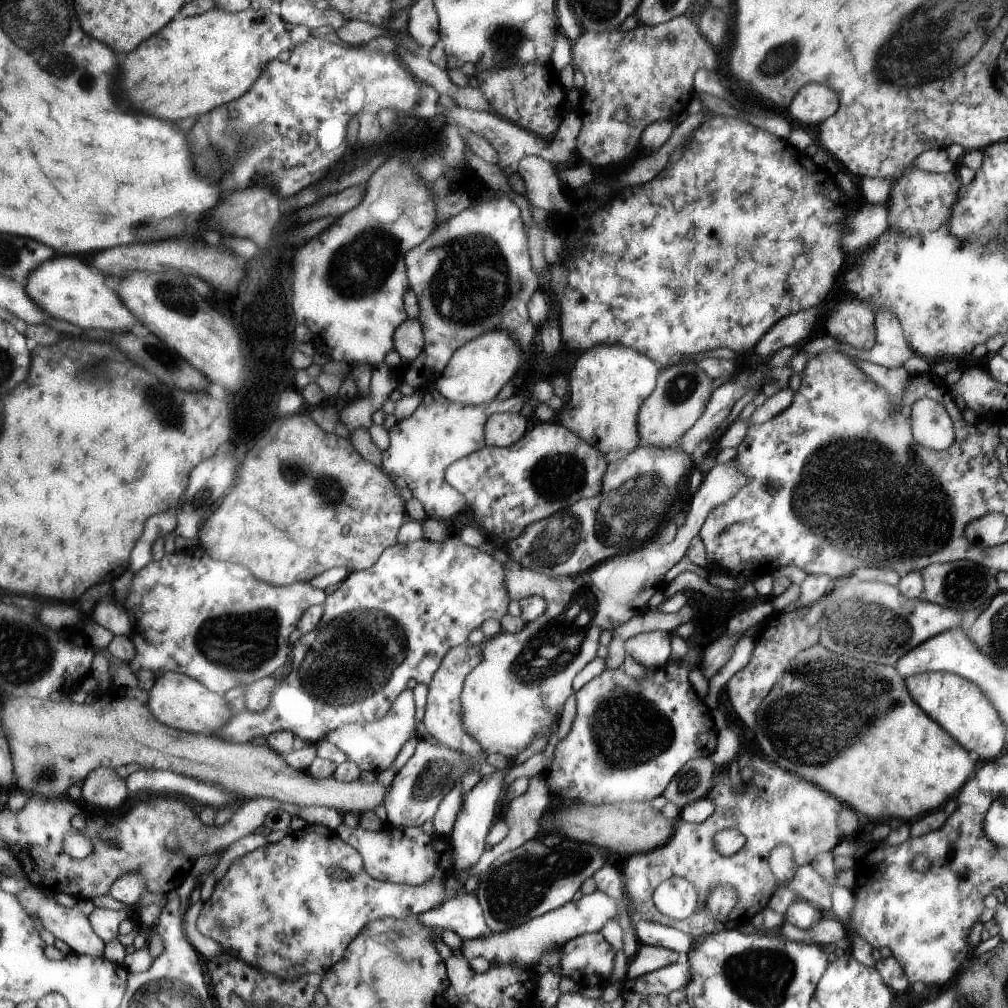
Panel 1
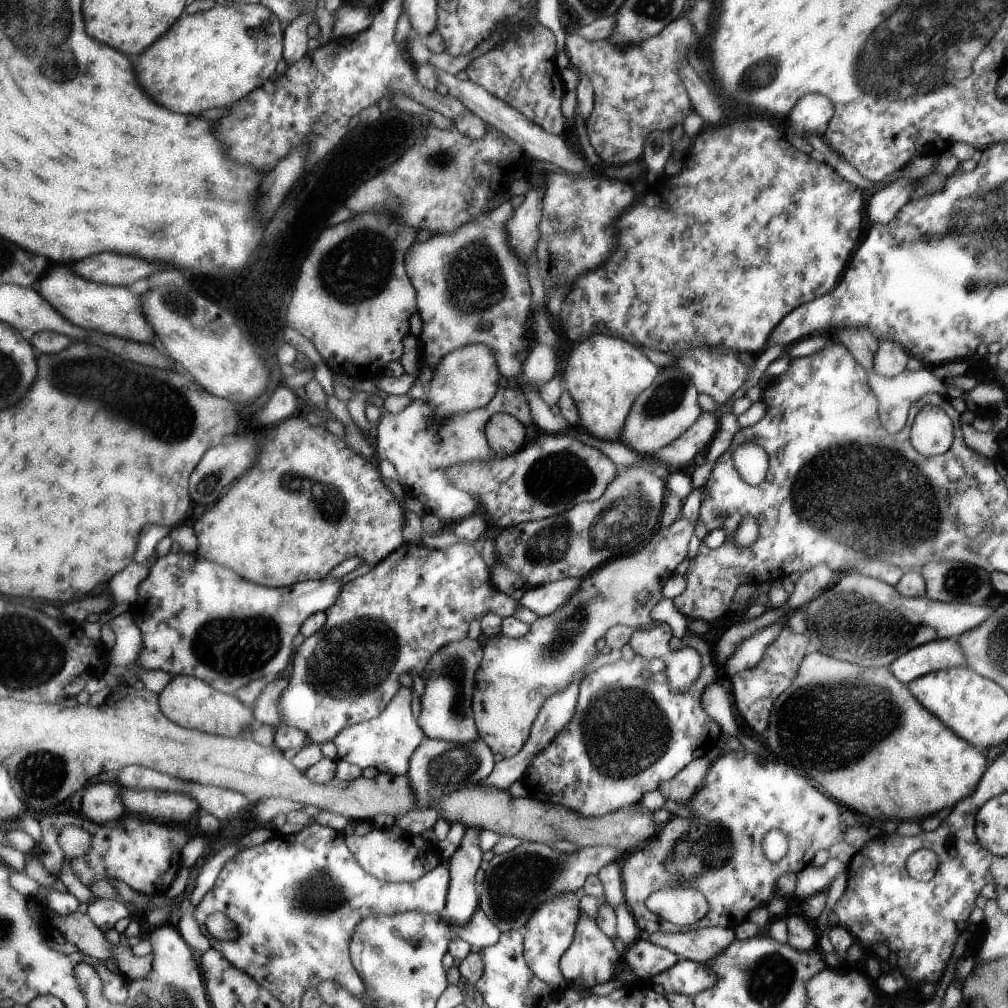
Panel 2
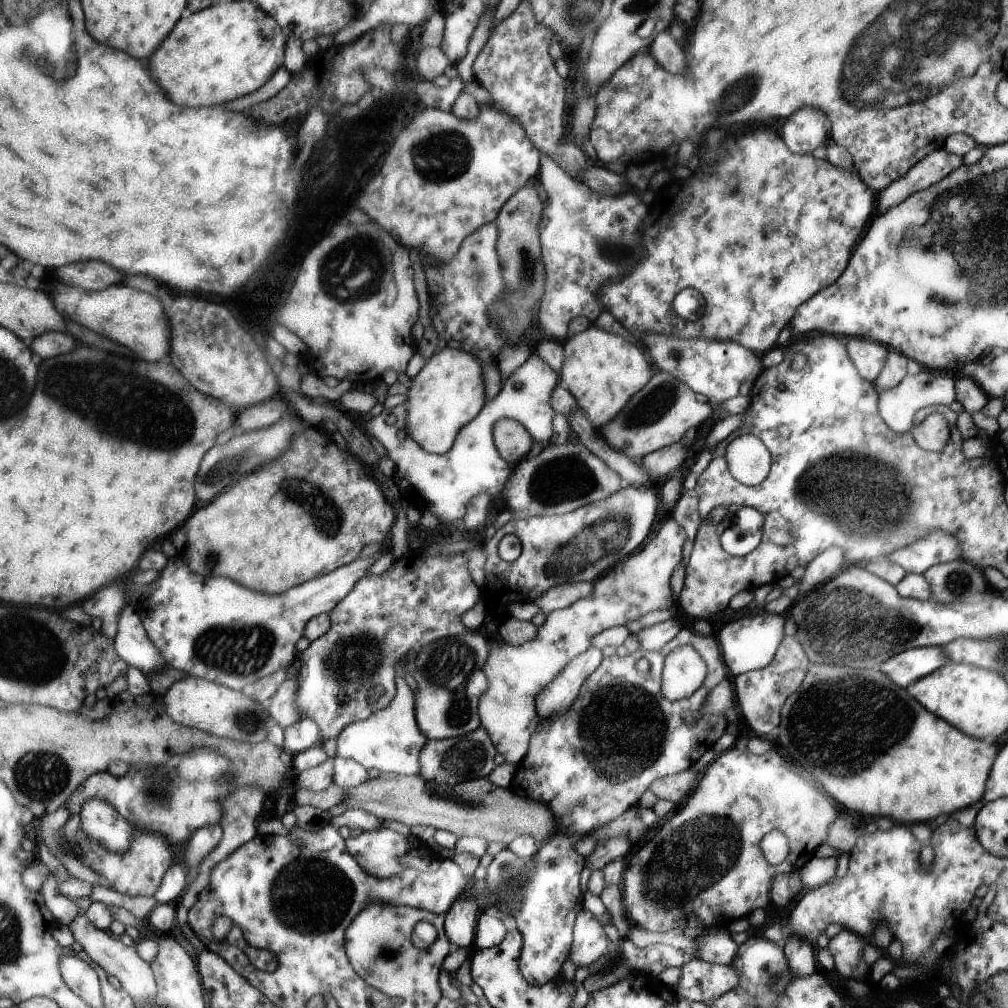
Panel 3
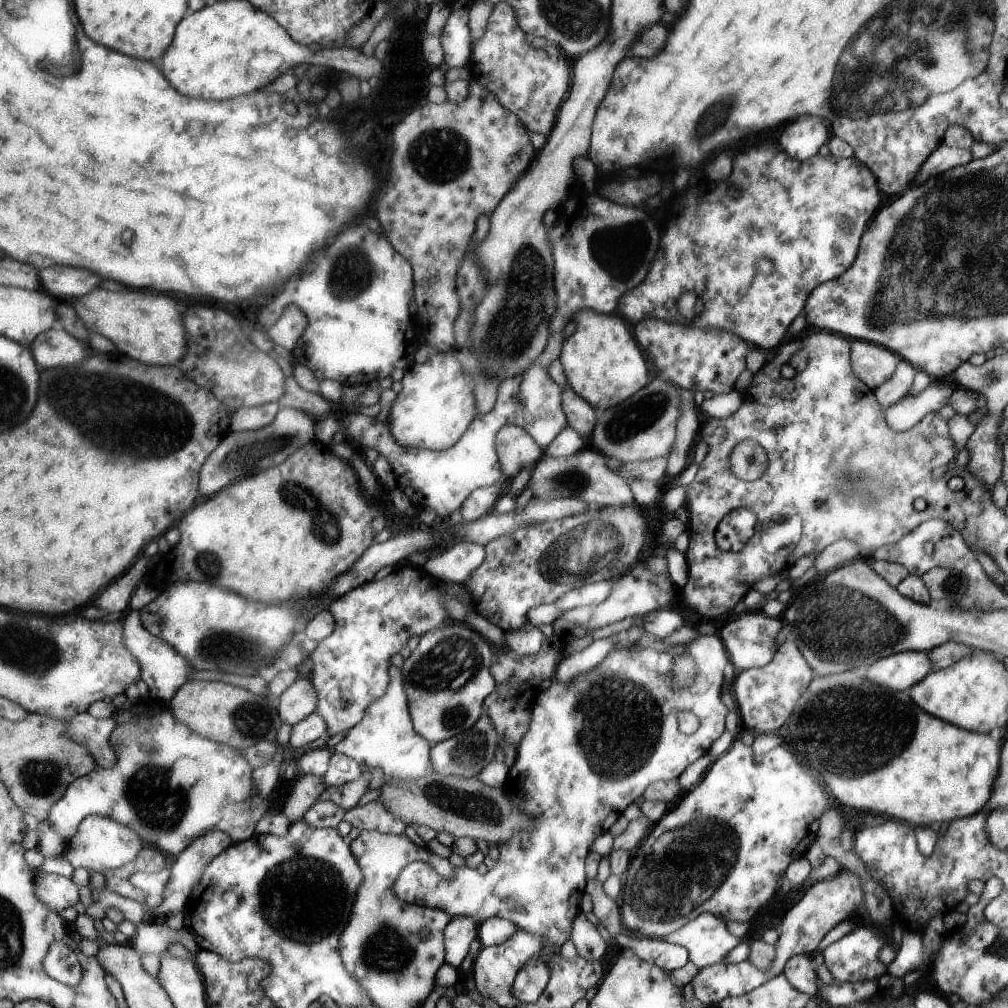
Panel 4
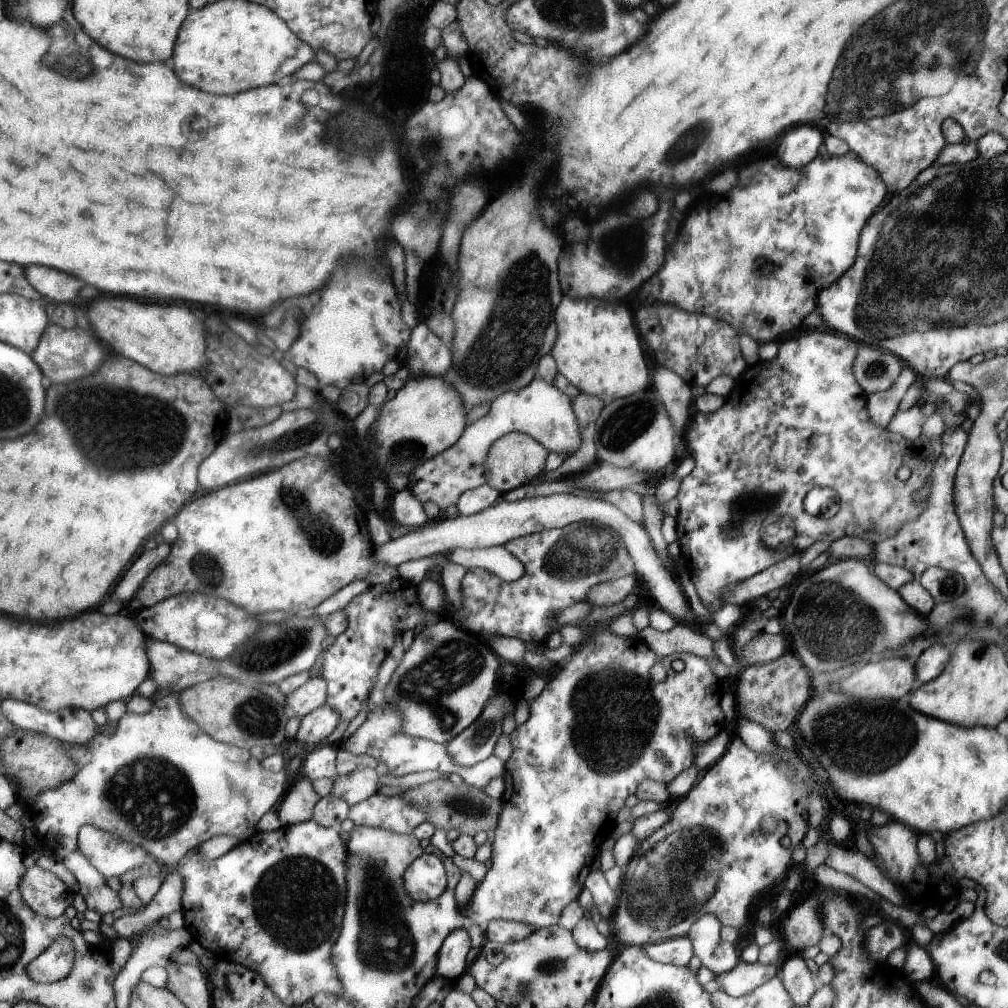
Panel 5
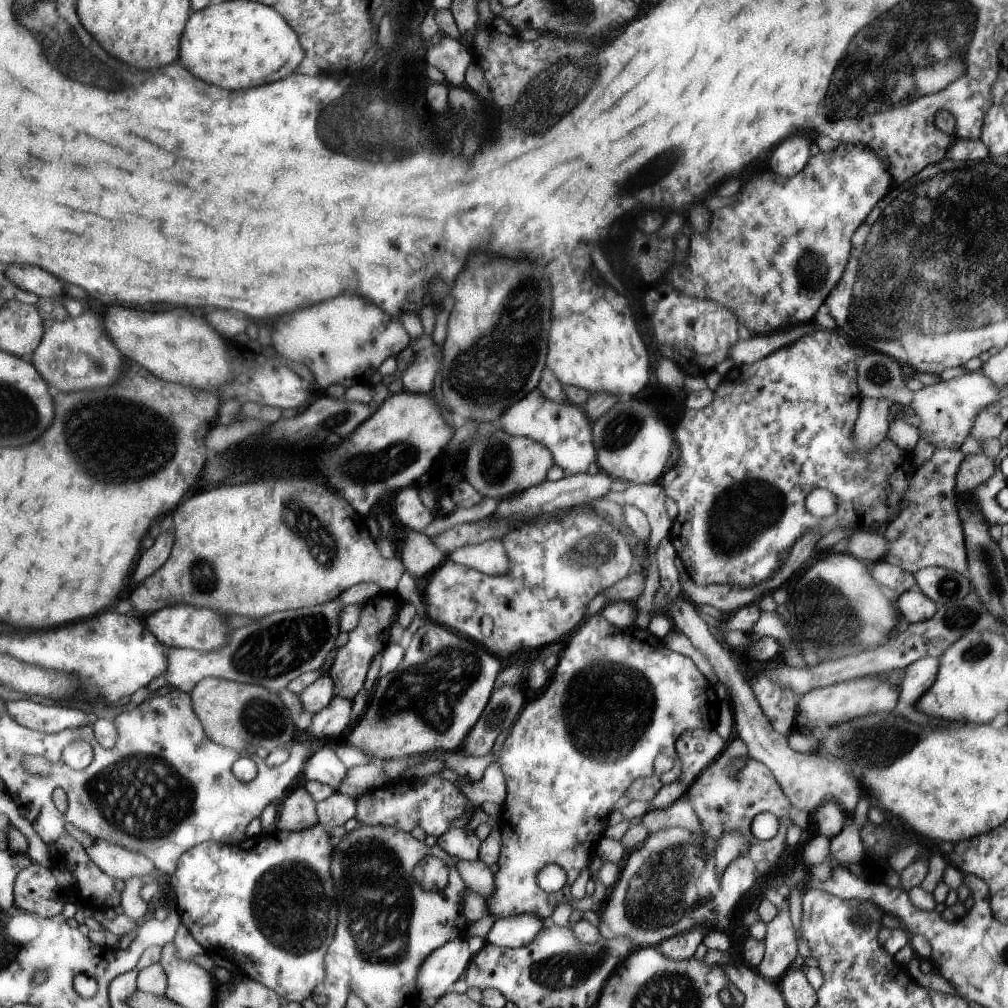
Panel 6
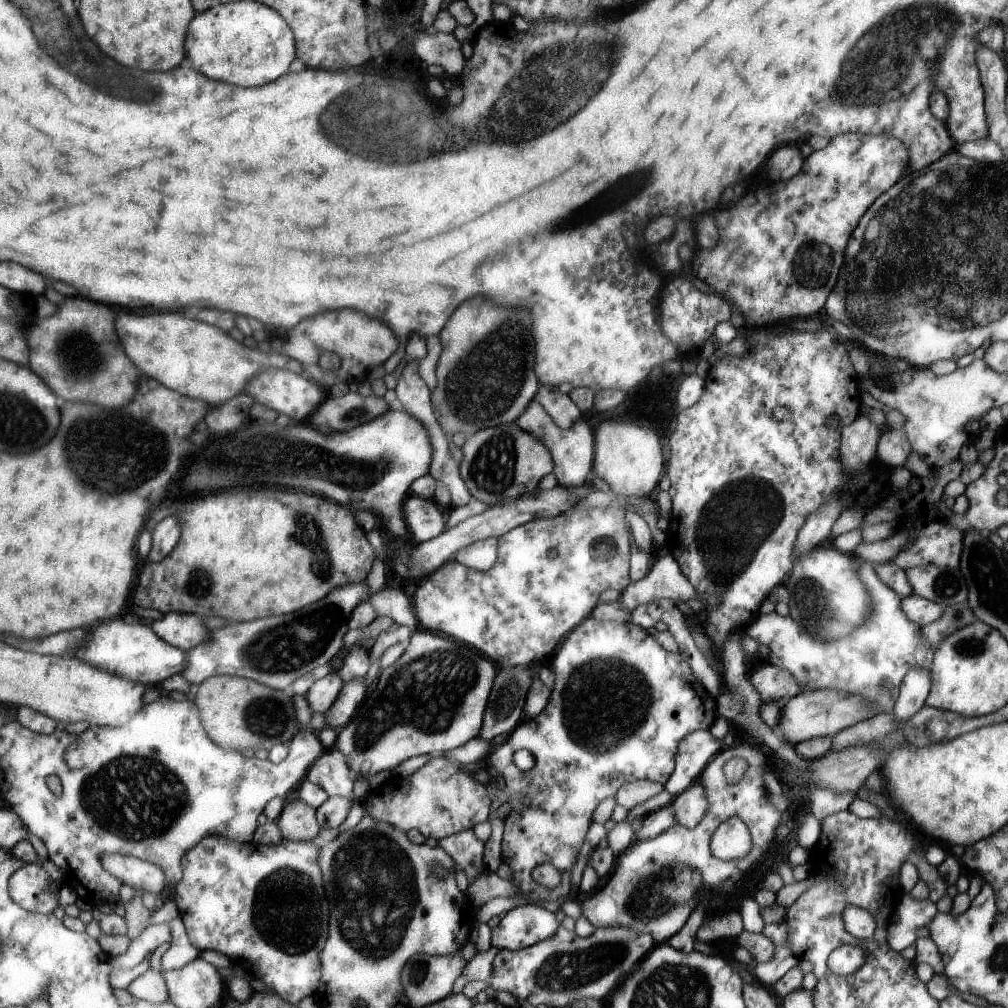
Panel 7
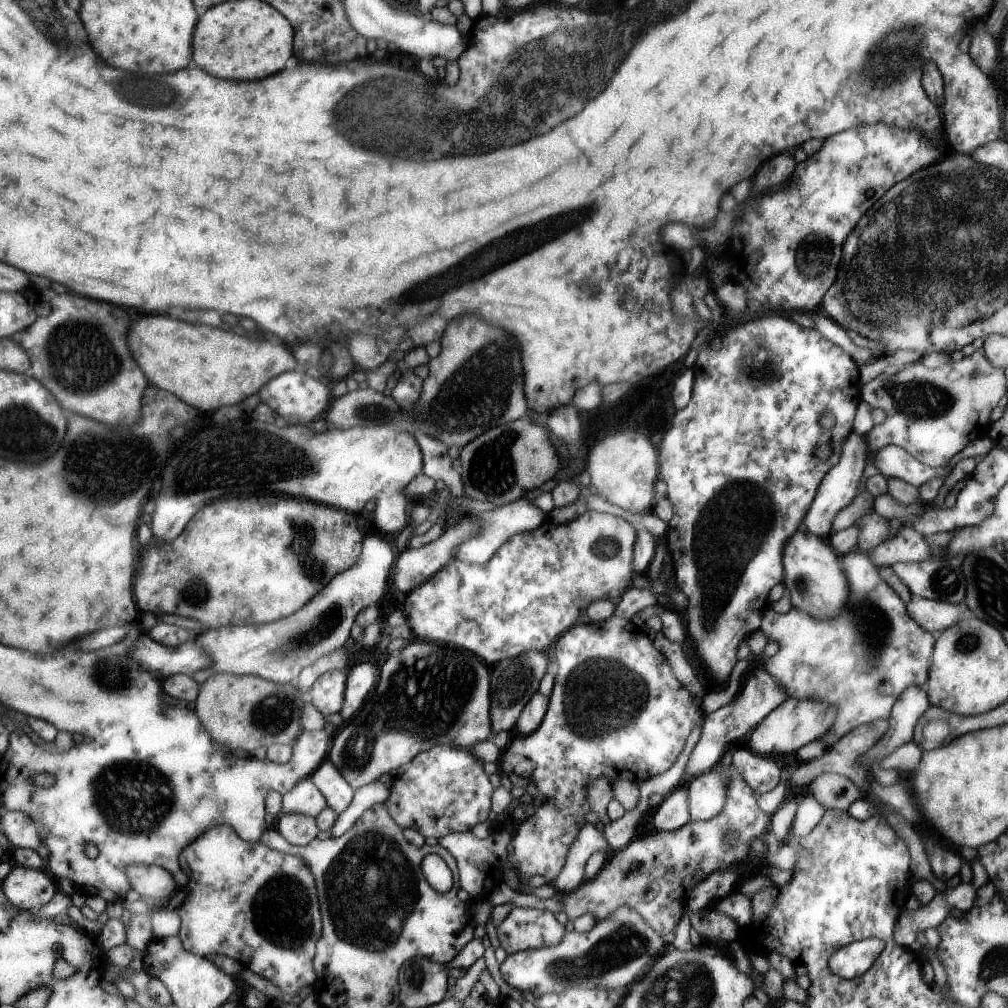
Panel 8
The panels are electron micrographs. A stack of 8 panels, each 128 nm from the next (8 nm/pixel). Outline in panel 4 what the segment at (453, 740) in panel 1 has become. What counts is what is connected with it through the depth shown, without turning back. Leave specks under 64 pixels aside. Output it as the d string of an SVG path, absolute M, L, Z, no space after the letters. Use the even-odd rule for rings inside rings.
M453 622L424 632L415 649L402 662L403 684L407 684L410 719L419 736L433 746L473 727L483 715L482 700L493 691L489 665L493 652L475 629Z

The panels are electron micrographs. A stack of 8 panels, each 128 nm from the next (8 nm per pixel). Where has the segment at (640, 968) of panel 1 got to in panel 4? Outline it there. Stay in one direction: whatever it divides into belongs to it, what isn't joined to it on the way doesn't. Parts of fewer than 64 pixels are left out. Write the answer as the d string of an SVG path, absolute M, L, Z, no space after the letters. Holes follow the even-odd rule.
M617 934L611 938L611 941L621 950L631 949L639 960L647 961L650 965L669 972L688 961L688 952L685 948L661 939Z

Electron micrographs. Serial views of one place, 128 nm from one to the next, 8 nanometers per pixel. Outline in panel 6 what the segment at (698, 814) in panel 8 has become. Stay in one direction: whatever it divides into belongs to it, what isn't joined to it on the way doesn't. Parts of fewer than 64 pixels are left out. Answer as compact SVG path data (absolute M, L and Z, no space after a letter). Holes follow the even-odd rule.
M686 793L668 807L661 810L650 809L642 816L640 824L649 833L663 828L679 827L695 834L700 829L695 807L687 800Z

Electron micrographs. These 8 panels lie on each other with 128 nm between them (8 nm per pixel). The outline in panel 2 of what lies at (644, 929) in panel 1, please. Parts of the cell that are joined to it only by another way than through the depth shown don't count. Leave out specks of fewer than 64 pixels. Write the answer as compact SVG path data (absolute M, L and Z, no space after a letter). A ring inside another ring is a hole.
M701 927L684 933L648 933L646 940L655 946L670 950L679 957L701 964L708 964L717 953L729 946L734 939L734 929Z

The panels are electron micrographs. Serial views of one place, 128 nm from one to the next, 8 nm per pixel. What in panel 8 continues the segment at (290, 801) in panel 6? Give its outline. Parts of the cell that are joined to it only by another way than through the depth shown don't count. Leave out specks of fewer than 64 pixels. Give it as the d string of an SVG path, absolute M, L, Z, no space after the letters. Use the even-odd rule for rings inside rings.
M280 814L277 833L291 845L307 845L317 837L318 829L314 818L303 814Z

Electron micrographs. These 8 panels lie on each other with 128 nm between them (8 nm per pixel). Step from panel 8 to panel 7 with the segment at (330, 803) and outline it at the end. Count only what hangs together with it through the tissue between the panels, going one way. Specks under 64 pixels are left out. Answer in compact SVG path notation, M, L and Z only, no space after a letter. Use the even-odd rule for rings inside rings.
M323 750L311 763L305 778L325 789L329 797L339 795L351 799L355 796L347 761L337 751Z

